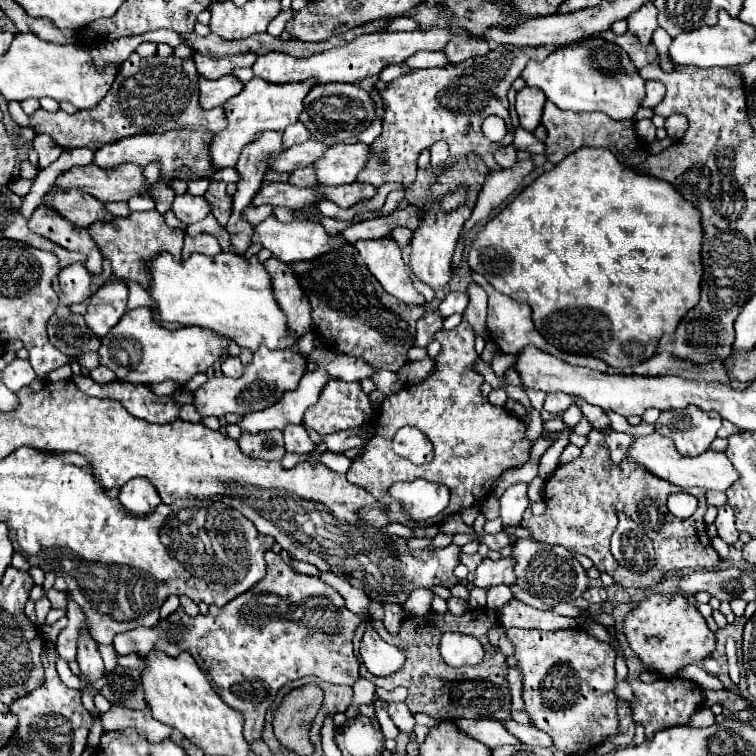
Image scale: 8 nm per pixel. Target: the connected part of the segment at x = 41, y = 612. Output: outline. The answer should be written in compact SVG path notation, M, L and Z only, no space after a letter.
M42 596L42 598L36 602L36 624L38 624L38 626L44 626L48 610L50 610L50 602L48 602L46 596Z

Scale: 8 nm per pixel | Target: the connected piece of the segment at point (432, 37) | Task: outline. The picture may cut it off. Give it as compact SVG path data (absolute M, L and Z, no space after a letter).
M430 30L430 32L374 32L354 38L352 42L314 54L310 58L294 58L284 52L270 52L256 58L252 70L254 76L270 82L270 84L290 84L290 82L304 82L314 78L316 84L332 84L332 82L360 82L372 74L380 74L380 70L388 64L400 64L408 56L418 50L442 50L450 34L446 30Z

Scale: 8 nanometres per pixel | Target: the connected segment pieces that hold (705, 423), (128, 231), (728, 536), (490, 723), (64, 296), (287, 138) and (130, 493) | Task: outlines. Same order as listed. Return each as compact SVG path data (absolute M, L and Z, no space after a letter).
M688 406L684 410L666 410L656 420L656 432L672 438L682 456L700 456L716 438L722 418L714 412Z
M156 210L132 212L126 218L116 216L110 222L94 222L86 230L98 244L102 256L110 260L112 272L118 278L130 278L140 284L142 284L142 270L138 270L138 258L150 258L150 254L156 254L156 252L170 252L176 260L180 260L180 250L184 242L184 230L168 228L164 218Z
M724 504L718 508L718 516L714 524L718 528L718 536L726 540L730 546L738 540L738 530L734 526L734 508L730 504Z
M452 720L460 732L482 742L488 748L498 748L502 744L518 744L518 740L504 728L502 722L496 720Z
M74 264L60 270L60 292L58 292L58 304L70 306L84 302L92 296L90 290L90 274L82 264Z
M302 122L290 124L284 132L282 132L282 144L284 146L294 146L294 142L306 142L310 138L310 132L306 130L306 126L302 126Z
M134 478L134 480L126 482L126 486L120 488L118 498L128 512L138 514L138 516L152 512L160 504L158 490L146 478Z

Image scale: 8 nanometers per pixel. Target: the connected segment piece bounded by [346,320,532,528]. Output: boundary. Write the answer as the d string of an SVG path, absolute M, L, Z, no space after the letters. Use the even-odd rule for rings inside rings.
M462 320L454 330L436 332L434 340L442 344L440 354L436 356L434 372L426 380L418 382L418 386L406 384L398 394L384 398L378 414L372 418L374 434L366 442L364 452L352 460L352 466L346 474L346 478L352 484L366 488L378 502L386 506L386 510L364 506L358 512L364 522L376 528L382 528L392 522L410 524L410 518L406 518L406 514L398 510L398 504L390 496L386 496L386 490L396 480L424 478L434 480L438 484L446 484L450 488L450 510L420 524L432 526L444 516L458 514L484 500L490 494L494 480L504 470L518 468L530 458L532 444L526 438L526 424L520 418L510 416L506 408L492 406L480 390L484 376L474 366L478 354L474 350L474 330L470 328L470 324ZM402 426L416 426L430 438L430 442L434 444L432 462L412 464L410 460L404 460L392 450L392 438Z

